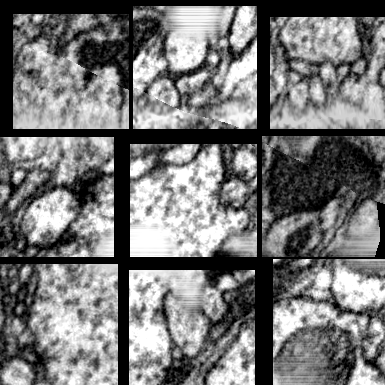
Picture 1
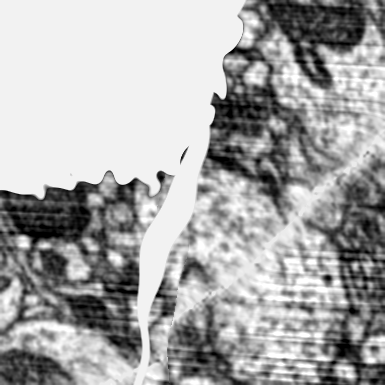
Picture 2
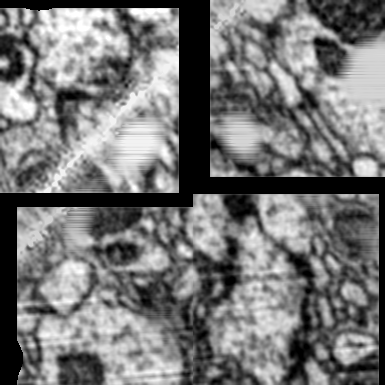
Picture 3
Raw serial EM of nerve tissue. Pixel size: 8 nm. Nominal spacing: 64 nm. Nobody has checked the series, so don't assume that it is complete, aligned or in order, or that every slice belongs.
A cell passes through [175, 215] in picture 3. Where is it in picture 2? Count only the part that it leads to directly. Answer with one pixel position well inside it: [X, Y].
[119, 215]

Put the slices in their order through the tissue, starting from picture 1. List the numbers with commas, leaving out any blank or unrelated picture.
1, 2, 3

